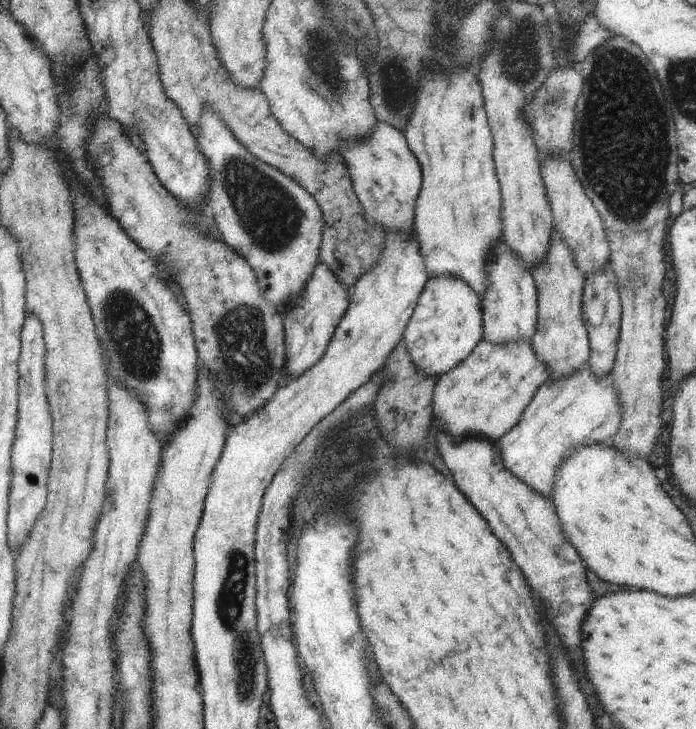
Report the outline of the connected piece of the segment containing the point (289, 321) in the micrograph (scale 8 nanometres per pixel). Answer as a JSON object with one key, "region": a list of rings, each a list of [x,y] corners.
{"region":[[[321,262],[315,268],[315,274],[311,282],[307,284],[307,290],[297,298],[295,304],[291,304],[291,310],[283,314],[285,330],[287,330],[287,376],[291,380],[301,378],[305,372],[315,368],[325,356],[327,348],[331,348],[331,340],[335,340],[335,332],[339,324],[343,324],[343,318],[347,316],[347,310],[351,308],[351,294],[339,280],[333,276],[333,272]]]}

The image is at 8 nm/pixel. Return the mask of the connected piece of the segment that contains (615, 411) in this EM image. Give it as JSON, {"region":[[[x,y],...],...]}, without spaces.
{"region":[[[589,368],[573,372],[555,384],[541,384],[527,406],[523,408],[515,426],[495,440],[501,466],[515,478],[529,486],[543,498],[551,498],[555,474],[565,458],[581,446],[605,444],[619,428],[619,402],[611,386],[611,378],[595,380]]]}

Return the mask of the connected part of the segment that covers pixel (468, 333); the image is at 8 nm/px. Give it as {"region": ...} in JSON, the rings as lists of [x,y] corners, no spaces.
{"region":[[[451,276],[429,278],[419,304],[415,304],[415,314],[403,332],[403,350],[415,368],[415,372],[427,378],[439,378],[453,368],[459,368],[471,354],[473,346],[481,342],[481,300],[473,294],[467,284]]]}

